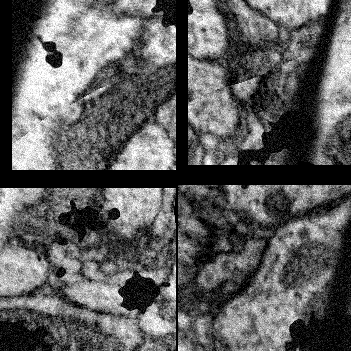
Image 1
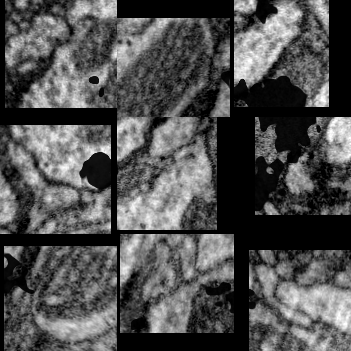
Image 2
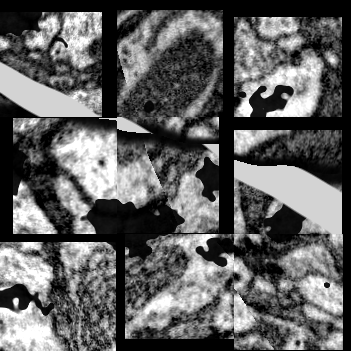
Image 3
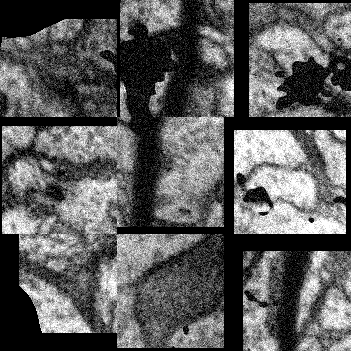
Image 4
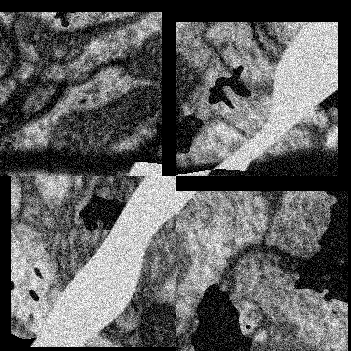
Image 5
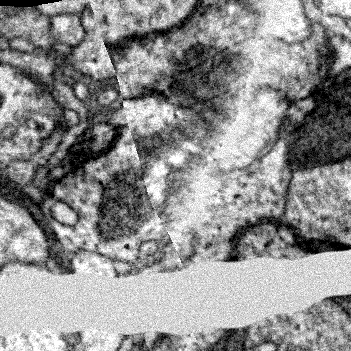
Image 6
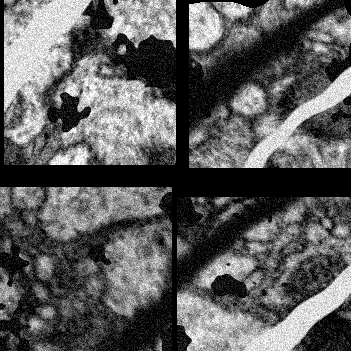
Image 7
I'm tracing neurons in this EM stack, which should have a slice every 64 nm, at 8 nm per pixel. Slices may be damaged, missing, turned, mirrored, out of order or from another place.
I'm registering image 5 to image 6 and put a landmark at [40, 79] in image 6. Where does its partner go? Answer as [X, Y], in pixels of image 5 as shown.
[0, 26]

